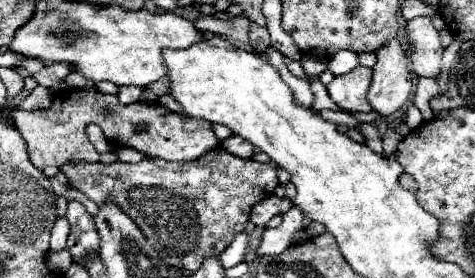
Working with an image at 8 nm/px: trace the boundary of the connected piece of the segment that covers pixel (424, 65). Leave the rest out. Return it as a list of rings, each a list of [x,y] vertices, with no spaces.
[[[425,16],[409,20],[405,28],[409,34],[413,72],[419,78],[439,80],[441,56],[445,52],[445,48],[441,46],[441,40],[439,40],[439,32],[431,24],[431,20]]]

